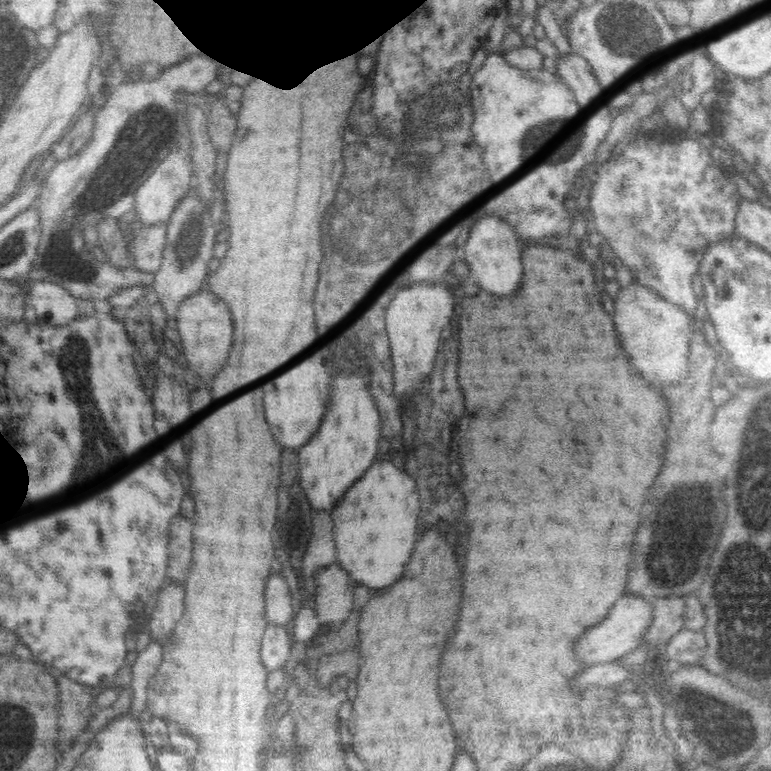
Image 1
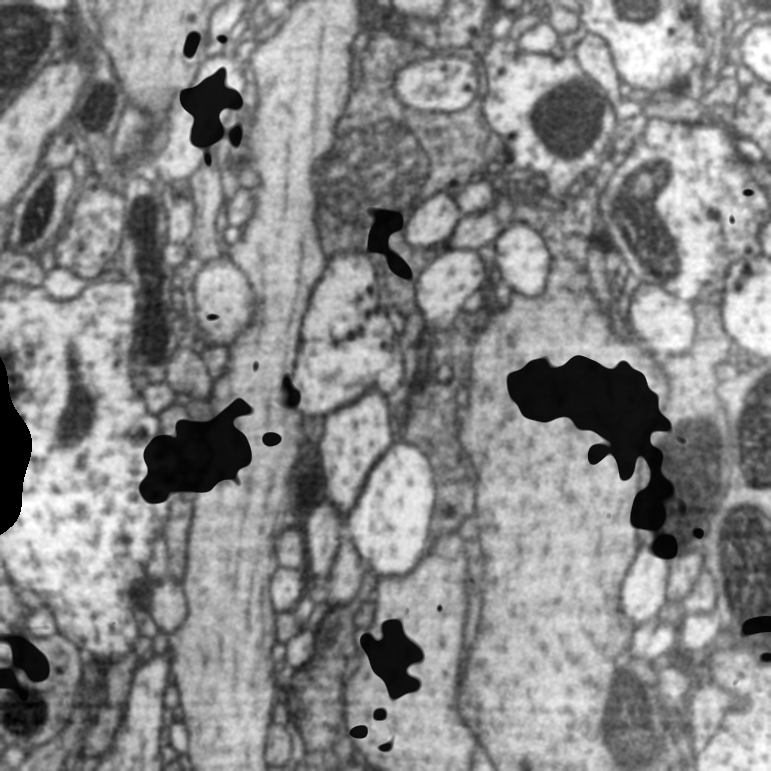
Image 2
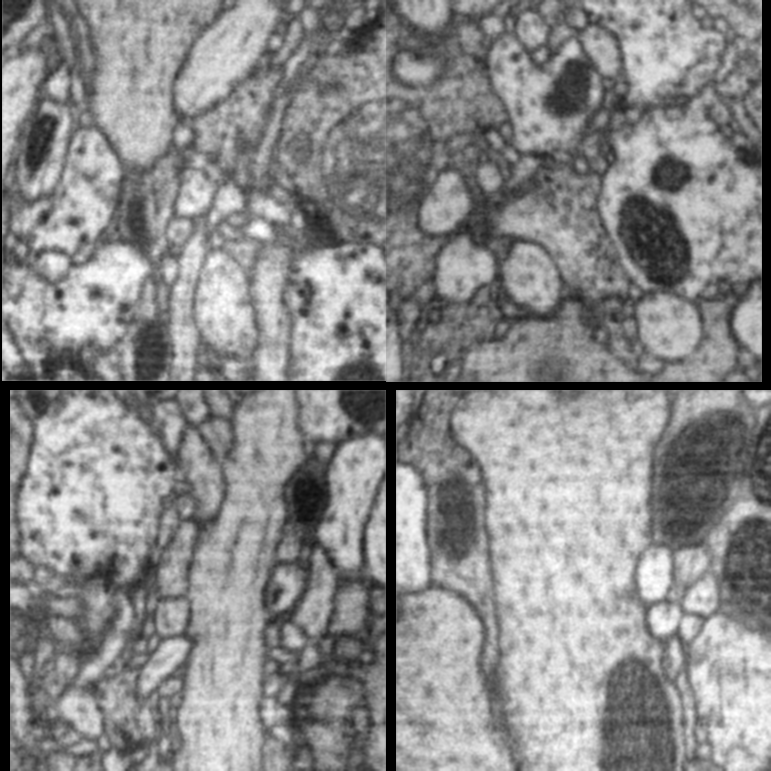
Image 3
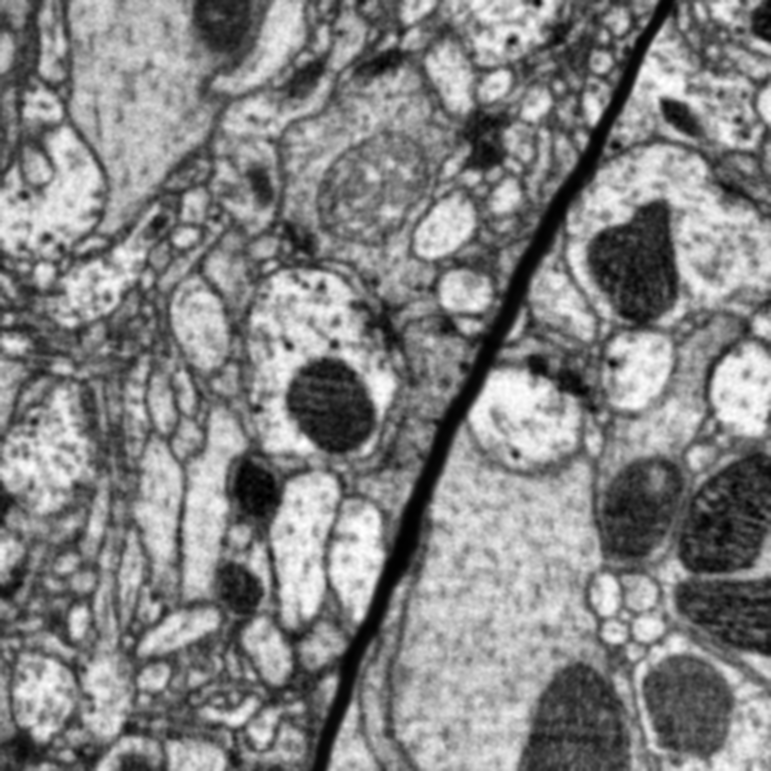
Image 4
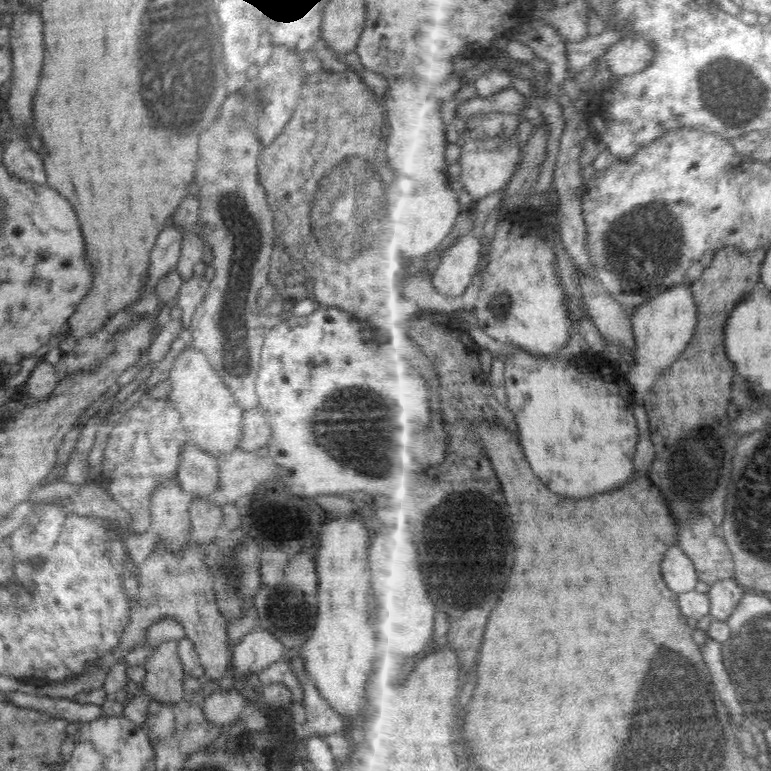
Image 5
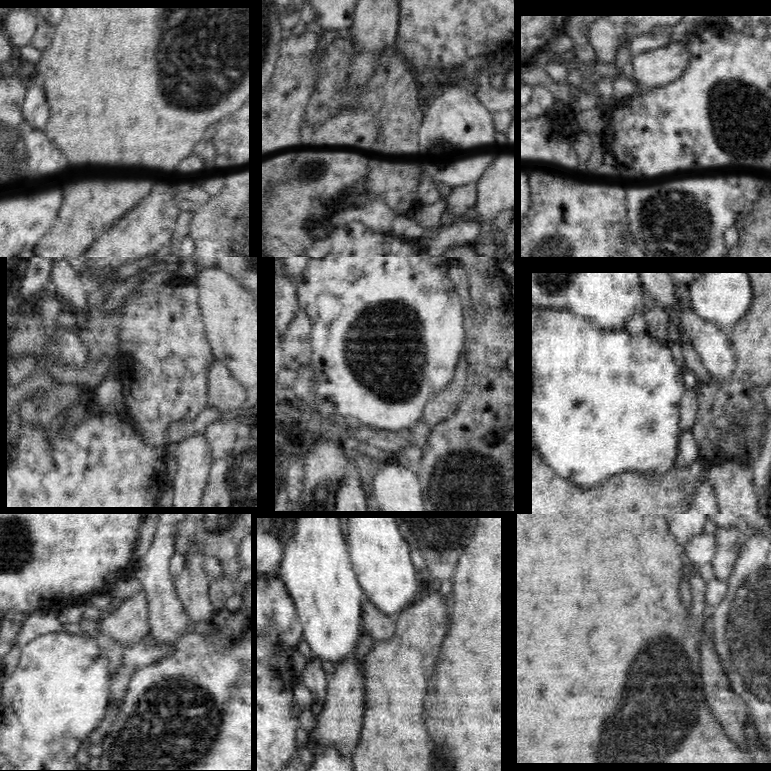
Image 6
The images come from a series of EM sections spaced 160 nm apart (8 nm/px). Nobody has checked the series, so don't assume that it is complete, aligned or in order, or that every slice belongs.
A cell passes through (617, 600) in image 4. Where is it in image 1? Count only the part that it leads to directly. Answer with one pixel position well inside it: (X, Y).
(622, 631)

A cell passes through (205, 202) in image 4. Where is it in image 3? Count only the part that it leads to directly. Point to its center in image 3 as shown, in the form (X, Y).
(196, 194)

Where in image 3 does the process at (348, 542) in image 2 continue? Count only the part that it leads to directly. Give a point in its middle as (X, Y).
(353, 615)

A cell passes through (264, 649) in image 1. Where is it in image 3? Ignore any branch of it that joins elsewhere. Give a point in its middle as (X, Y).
(285, 586)

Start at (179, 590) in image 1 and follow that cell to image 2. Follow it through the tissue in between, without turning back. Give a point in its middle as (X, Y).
(168, 607)

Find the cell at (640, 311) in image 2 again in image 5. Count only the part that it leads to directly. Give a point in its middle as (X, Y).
(661, 330)

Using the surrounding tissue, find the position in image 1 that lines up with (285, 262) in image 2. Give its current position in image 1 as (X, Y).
(278, 299)

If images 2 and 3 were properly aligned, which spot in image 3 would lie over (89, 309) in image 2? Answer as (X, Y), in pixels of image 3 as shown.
(82, 294)

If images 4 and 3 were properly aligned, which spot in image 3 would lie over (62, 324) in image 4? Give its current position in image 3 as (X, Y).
(72, 330)

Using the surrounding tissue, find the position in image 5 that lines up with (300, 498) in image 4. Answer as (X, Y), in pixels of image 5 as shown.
(340, 530)

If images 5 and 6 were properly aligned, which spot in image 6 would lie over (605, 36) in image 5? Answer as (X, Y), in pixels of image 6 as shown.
(623, 51)

